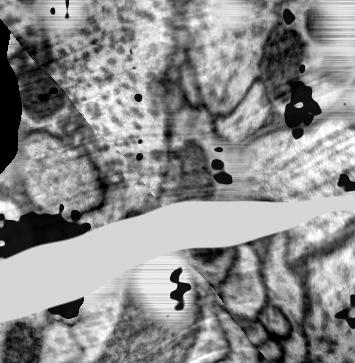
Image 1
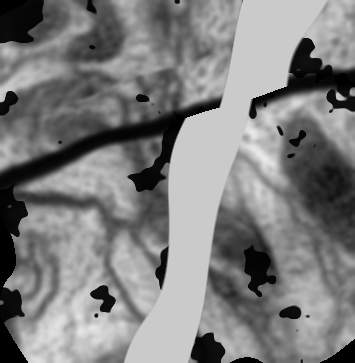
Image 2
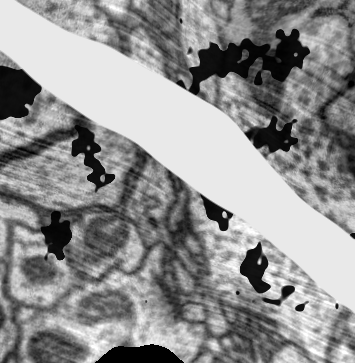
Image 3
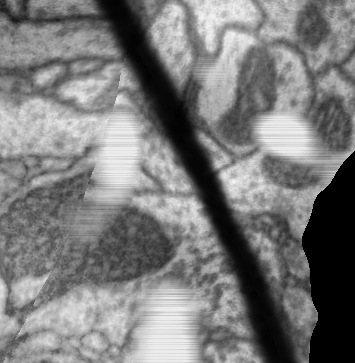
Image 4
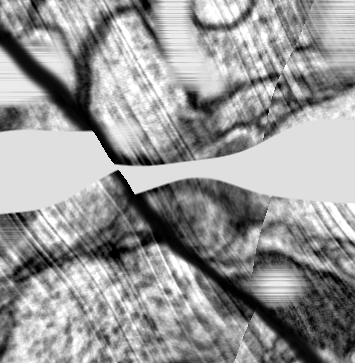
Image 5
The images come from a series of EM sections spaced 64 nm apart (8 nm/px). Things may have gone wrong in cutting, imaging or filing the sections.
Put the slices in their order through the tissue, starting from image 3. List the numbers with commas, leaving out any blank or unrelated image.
3, 2, 4, 5, 1

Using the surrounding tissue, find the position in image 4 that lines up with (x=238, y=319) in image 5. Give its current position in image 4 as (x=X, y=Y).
(x=141, y=273)

